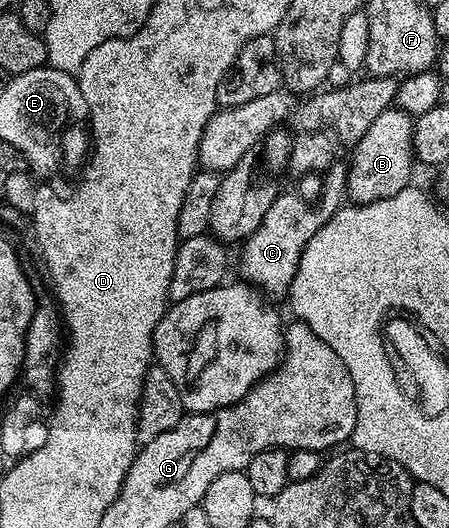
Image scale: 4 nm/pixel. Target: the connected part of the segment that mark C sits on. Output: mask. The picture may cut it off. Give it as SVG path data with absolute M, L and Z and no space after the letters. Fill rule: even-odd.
M337 161L328 171L323 172L324 192L316 203L302 201L302 197L295 193L281 193L274 205L270 205L266 217L262 217L262 225L258 225L256 232L243 240L244 252L240 255L243 282L262 289L268 297L280 295L283 291L285 294L291 288L306 245L314 237L314 233L318 233L318 229L322 229L322 225L345 206L350 174L349 164L345 163Z

